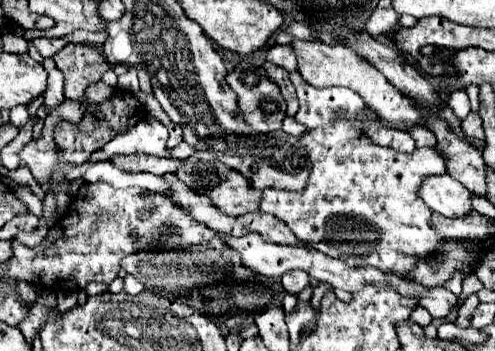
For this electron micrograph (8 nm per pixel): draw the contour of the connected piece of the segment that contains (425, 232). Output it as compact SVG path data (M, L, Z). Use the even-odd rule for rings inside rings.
M335 112L331 124L301 134L299 144L309 152L313 164L307 186L297 192L263 190L257 210L277 216L305 246L339 258L347 262L347 266L373 266L397 276L409 276L421 260L435 258L445 240L431 224L433 212L427 210L425 202L419 198L419 186L425 178L445 174L445 160L435 148L415 148L411 154L401 154L393 148L379 146L353 122L355 120L347 118L343 112Z

